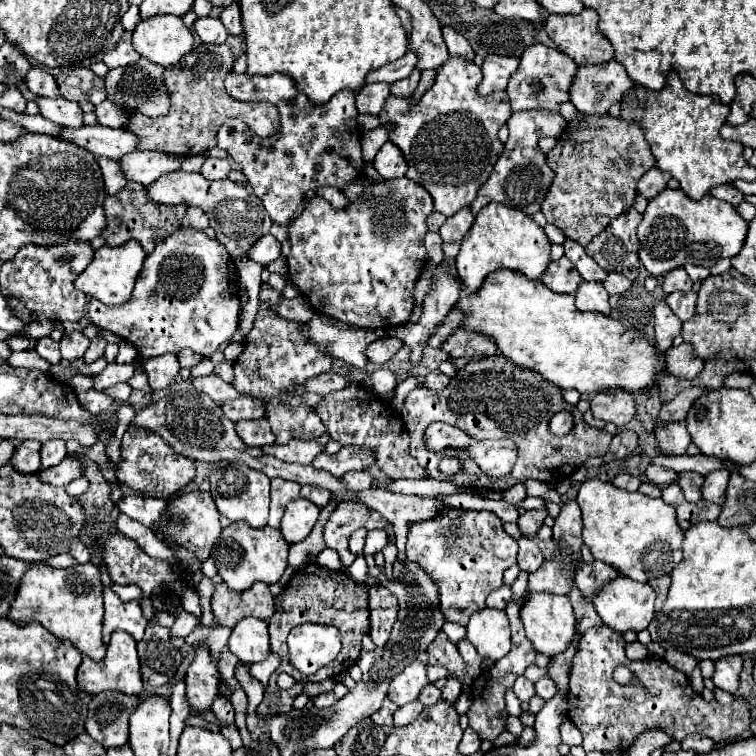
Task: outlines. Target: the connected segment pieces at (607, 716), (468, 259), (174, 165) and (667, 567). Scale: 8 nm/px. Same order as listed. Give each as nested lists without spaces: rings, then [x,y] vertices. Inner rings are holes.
[[[607,625],[601,629],[589,629],[579,637],[571,667],[567,703],[567,715],[581,731],[581,745],[585,751],[627,751],[641,733],[651,729],[661,729],[675,741],[683,741],[691,733],[701,733],[715,743],[727,743],[747,731],[751,723],[749,701],[745,697],[733,699],[731,705],[705,701],[697,691],[693,691],[687,675],[663,659],[627,659],[623,635],[611,631]],[[617,665],[629,667],[641,685],[615,683],[611,673]]]
[[[493,201],[479,211],[471,231],[465,235],[461,251],[455,259],[455,267],[463,285],[469,287],[469,291],[477,291],[483,279],[501,267],[517,269],[529,279],[539,279],[549,265],[549,255],[551,241],[547,239],[545,231],[533,221],[533,217],[527,217],[519,209],[511,209]]]
[[[133,151],[127,159],[121,159],[121,169],[127,179],[153,185],[161,175],[173,173],[181,169],[179,155],[173,153],[159,153],[159,151]]]
[[[587,479],[577,493],[583,511],[583,541],[595,559],[615,567],[621,575],[633,581],[649,581],[655,577],[671,575],[683,561],[681,541],[683,531],[675,519],[675,507],[661,497],[647,497],[641,493],[627,493],[613,483]]]

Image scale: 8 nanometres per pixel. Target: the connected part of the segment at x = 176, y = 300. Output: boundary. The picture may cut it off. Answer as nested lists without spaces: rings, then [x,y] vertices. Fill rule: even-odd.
[[[183,229],[175,231],[165,241],[157,243],[155,251],[147,255],[129,303],[125,303],[123,307],[103,307],[103,303],[91,299],[87,309],[89,319],[97,327],[115,333],[117,337],[129,341],[137,349],[139,357],[135,361],[135,367],[143,367],[143,363],[151,357],[163,353],[179,353],[183,349],[191,349],[203,357],[211,357],[215,349],[237,331],[239,313],[241,313],[239,279],[235,263],[227,255],[227,249],[217,239],[209,239],[203,231],[183,231]]]

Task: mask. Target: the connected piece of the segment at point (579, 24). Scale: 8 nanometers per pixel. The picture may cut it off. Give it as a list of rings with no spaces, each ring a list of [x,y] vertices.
[[[583,9],[579,15],[547,15],[545,31],[577,65],[607,63],[613,59],[613,47],[597,29],[597,19],[593,9]]]

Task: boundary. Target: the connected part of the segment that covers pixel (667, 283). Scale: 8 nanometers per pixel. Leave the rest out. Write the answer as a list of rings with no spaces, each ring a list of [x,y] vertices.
[[[677,267],[677,269],[669,271],[663,279],[663,285],[661,285],[665,295],[669,295],[673,291],[685,291],[687,293],[687,291],[691,291],[691,287],[693,287],[693,281],[689,279],[689,275],[683,267]]]

